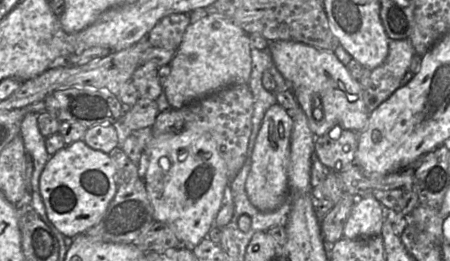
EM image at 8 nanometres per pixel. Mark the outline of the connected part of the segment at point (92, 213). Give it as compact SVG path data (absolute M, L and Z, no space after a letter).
M84 140L66 145L49 160L39 188L49 220L65 236L74 239L94 226L116 194L115 165L110 154L89 147Z

